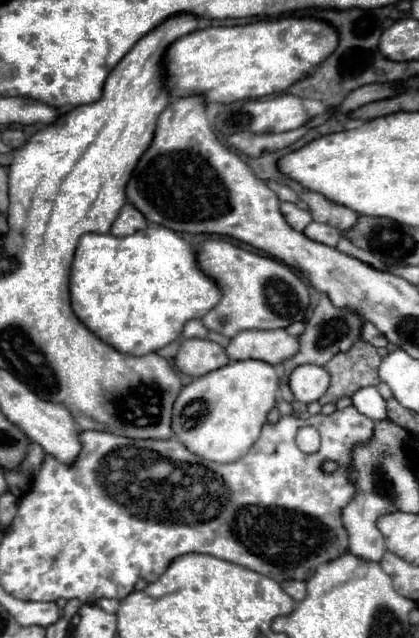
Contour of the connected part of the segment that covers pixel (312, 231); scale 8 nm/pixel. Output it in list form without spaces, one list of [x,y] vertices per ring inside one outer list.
[[[310,222],[304,230],[304,234],[314,240],[314,242],[322,242],[326,246],[336,246],[338,240],[340,240],[340,230],[338,228],[332,228],[332,226],[326,226],[326,224],[320,224],[320,222]]]

